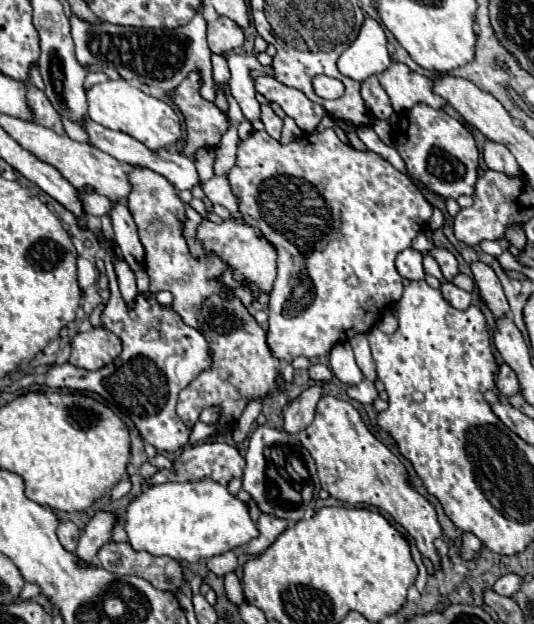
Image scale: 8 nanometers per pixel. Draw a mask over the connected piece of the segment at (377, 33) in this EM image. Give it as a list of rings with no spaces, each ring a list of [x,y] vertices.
[[[366,18],[358,38],[340,54],[338,70],[346,78],[364,82],[372,74],[380,74],[390,66],[390,54],[386,48],[386,34],[380,22]]]

